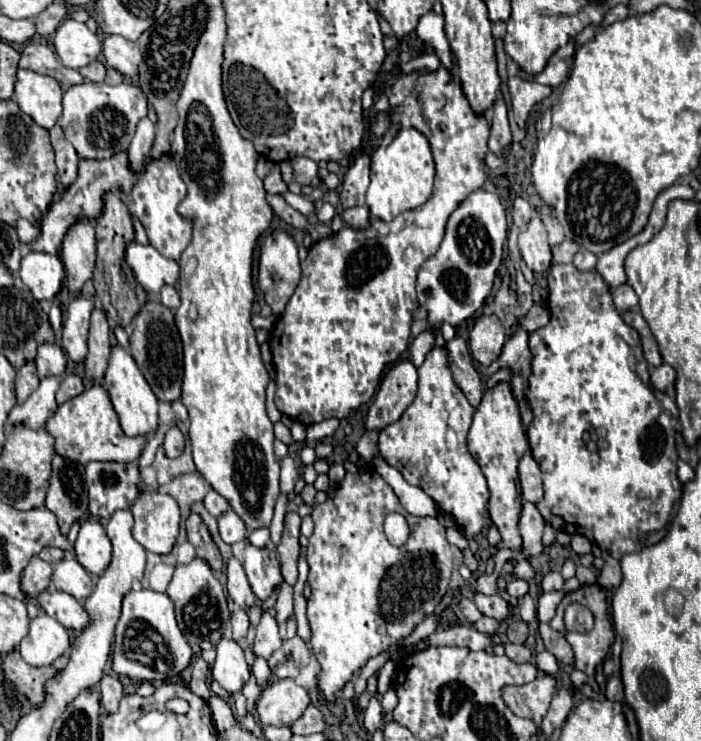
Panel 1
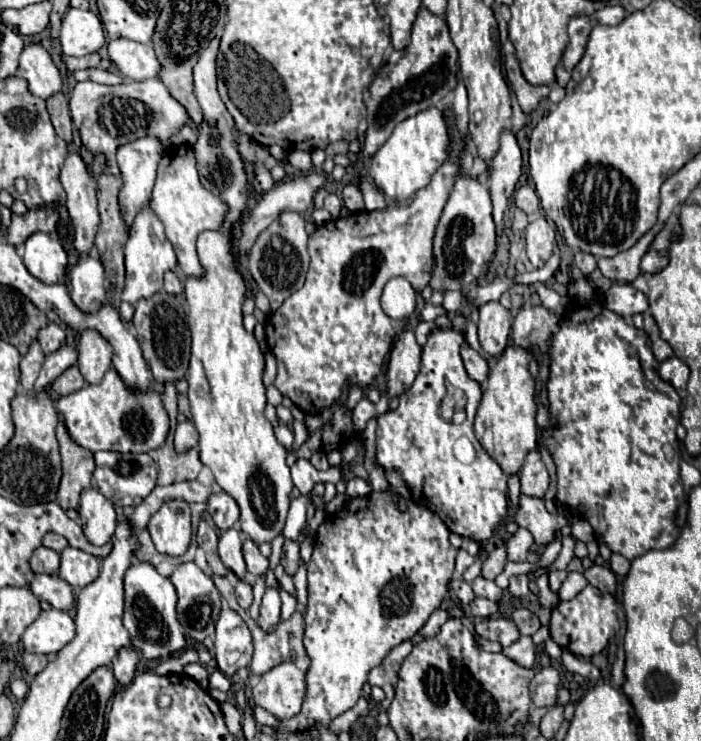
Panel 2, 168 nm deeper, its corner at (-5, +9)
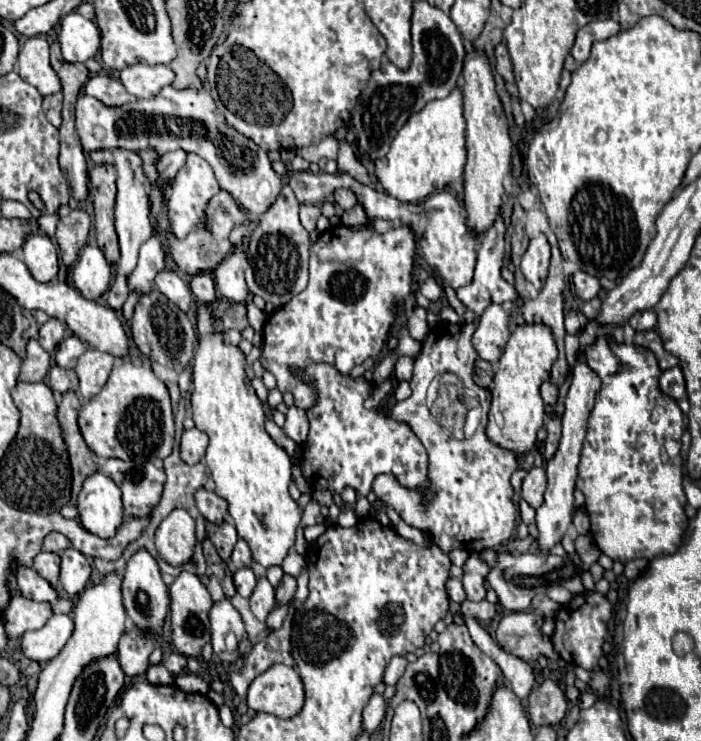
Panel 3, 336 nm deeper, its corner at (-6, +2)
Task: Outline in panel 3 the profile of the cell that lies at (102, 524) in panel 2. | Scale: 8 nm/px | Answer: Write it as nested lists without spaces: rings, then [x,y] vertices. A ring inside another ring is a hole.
[[[96,471],[84,481],[78,495],[78,515],[86,531],[100,539],[110,539],[122,523],[122,499],[116,483]]]

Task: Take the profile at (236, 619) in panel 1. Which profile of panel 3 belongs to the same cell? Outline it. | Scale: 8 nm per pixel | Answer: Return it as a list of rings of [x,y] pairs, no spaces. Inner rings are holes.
[[[238,569],[234,573],[234,585],[236,585],[236,591],[244,597],[244,599],[250,599],[254,587],[256,587],[256,577],[252,573],[252,569]]]

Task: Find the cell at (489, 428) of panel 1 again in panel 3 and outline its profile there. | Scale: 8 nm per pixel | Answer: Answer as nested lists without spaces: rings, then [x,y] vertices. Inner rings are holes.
[[[520,325],[512,333],[502,357],[498,373],[492,385],[492,405],[488,411],[486,435],[498,447],[504,447],[516,455],[532,451],[536,433],[544,425],[544,401],[540,397],[540,383],[548,379],[550,367],[556,361],[554,335],[546,325]]]

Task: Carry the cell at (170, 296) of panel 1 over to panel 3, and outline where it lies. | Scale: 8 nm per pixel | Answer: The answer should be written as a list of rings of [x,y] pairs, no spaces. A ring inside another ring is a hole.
[[[162,271],[156,275],[156,289],[164,293],[172,303],[176,303],[182,311],[188,311],[192,303],[190,287],[178,277],[174,271]]]

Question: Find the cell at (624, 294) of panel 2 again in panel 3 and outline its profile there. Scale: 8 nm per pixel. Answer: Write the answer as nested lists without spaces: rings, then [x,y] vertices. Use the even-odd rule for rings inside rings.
[[[640,311],[640,313],[632,315],[632,319],[628,319],[628,325],[634,331],[648,331],[656,325],[656,313],[654,311]]]

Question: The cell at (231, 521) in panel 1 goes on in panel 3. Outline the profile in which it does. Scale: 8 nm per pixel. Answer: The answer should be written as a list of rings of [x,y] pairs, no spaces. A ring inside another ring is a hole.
[[[198,489],[196,491],[196,505],[200,509],[200,513],[206,517],[206,521],[220,525],[226,519],[228,513],[228,503],[218,497],[214,491],[206,491],[206,489]]]

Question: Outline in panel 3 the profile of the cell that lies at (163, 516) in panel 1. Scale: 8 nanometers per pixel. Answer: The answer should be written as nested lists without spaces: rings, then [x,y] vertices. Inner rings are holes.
[[[184,509],[172,511],[156,529],[156,549],[170,565],[184,565],[192,557],[194,545],[194,519]]]

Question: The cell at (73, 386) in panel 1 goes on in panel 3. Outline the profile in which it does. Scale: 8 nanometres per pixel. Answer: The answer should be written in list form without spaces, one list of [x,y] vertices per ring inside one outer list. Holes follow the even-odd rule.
[[[54,365],[48,375],[48,385],[52,387],[52,391],[58,391],[62,395],[66,391],[76,391],[78,389],[76,371],[66,371],[66,369],[60,369],[58,365]]]

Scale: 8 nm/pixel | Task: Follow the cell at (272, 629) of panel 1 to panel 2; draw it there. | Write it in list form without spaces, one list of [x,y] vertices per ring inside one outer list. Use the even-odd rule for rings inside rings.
[[[267,588],[261,600],[259,608],[259,626],[267,632],[279,624],[279,612],[281,612],[281,600],[279,600],[279,590],[277,588]]]

